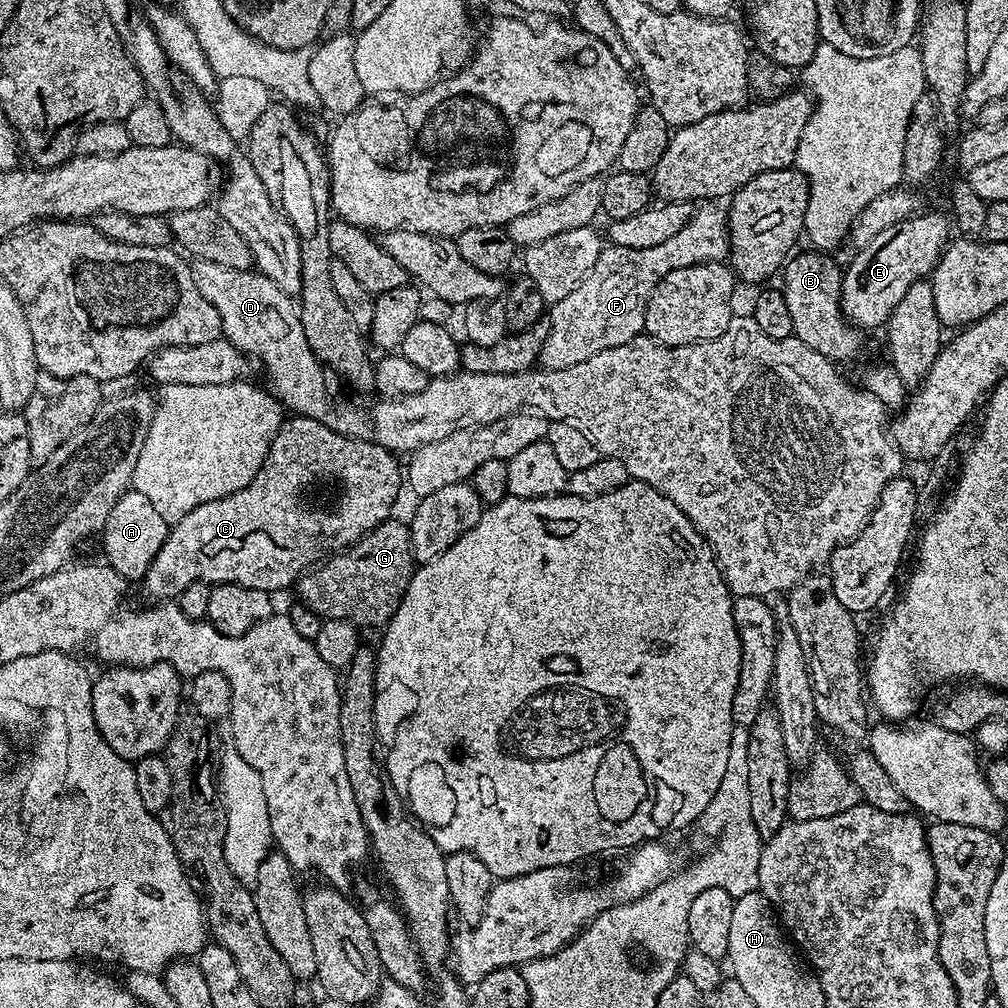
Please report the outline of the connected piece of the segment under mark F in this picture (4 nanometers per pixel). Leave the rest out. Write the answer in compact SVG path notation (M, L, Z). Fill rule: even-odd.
M712 198L697 208L700 209L690 224L674 236L665 235L658 246L645 249L605 247L583 282L570 290L566 298L551 305L546 316L548 333L544 336L539 359L547 371L586 362L586 358L594 358L594 354L602 354L602 350L637 339L644 332L644 315L650 294L670 270L720 262L729 255L728 204L723 199Z

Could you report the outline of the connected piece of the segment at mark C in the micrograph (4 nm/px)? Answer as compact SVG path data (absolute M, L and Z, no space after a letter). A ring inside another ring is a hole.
M289 415L272 439L258 474L254 474L246 487L190 510L169 527L168 537L142 577L142 584L148 587L149 594L157 596L157 601L168 602L179 597L186 586L198 583L209 586L241 584L276 594L279 588L290 587L296 575L309 567L308 548L316 548L316 544L337 544L341 550L347 550L356 543L356 532L363 535L373 532L380 525L380 516L392 512L388 500L401 499L402 485L396 476L402 471L402 464L381 444L368 438L351 440L343 434L343 431L320 424L314 418ZM312 480L340 480L340 484L344 484L344 496L340 496L340 508L336 508L336 512L304 512L304 504L300 504L300 488L312 484Z

